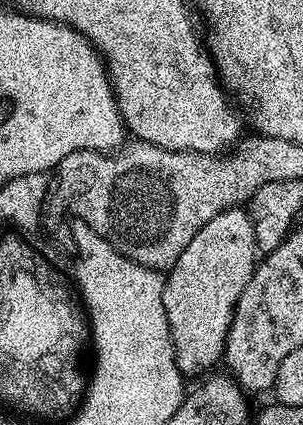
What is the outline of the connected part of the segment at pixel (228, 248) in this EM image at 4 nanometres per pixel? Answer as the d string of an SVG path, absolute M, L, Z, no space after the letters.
M235 207L208 219L165 274L164 311L168 315L176 363L187 378L201 378L213 370L210 368L217 361L219 364L223 360L234 305L244 287L248 287L255 264L256 246L250 214L245 208Z

